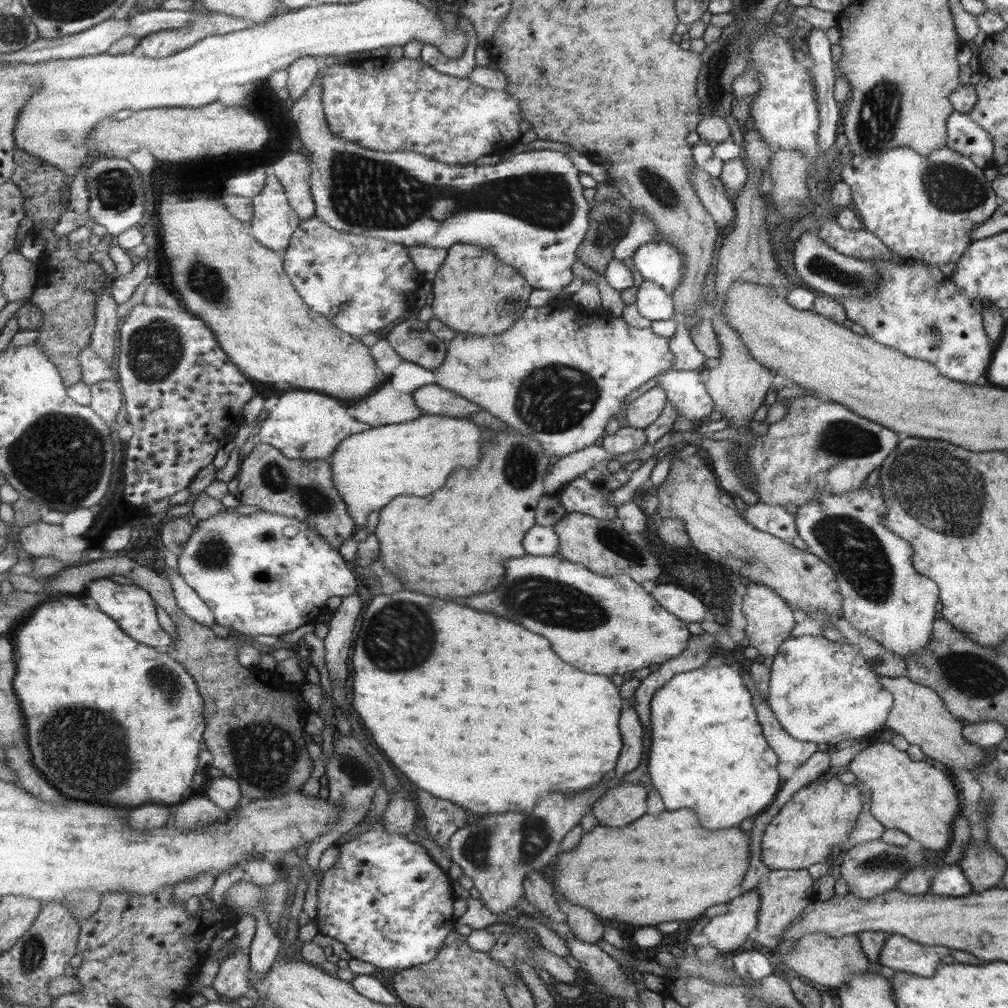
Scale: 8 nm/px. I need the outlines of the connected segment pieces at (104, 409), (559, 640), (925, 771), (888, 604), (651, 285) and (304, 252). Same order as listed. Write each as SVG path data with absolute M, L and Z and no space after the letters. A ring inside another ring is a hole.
M112 379L93 384L91 389L91 408L97 411L108 424L113 424L121 406L125 403L122 388L119 388L116 379Z
M526 552L519 558L507 559L505 566L507 576L503 576L503 582L499 582L493 592L467 596L465 604L471 608L479 608L479 612L491 612L503 616L505 620L515 620L515 624L523 624L523 628L527 628L529 632L547 636L547 640L551 640L551 648L555 648L555 654L561 660L567 660L567 664L583 668L583 672L595 672L601 676L622 675L624 672L647 668L649 664L660 665L686 650L691 634L685 623L663 609L630 576L623 573L599 576L582 564L567 559L559 559L553 555L533 556ZM561 614L567 614L571 620L561 620Z
M867 739L867 745L848 762L846 770L855 776L855 783L869 789L869 812L884 829L903 832L909 839L919 842L922 850L939 851L949 846L949 824L957 816L957 794L949 778L931 768L925 761L913 762L905 751L895 749L891 743Z
M865 481L861 488L853 490L848 493L841 494L820 494L818 498L814 498L804 504L804 506L797 507L794 521L797 526L798 537L803 540L805 546L808 548L809 553L814 553L819 560L822 560L825 564L830 565L830 568L834 571L834 575L837 577L838 588L841 590L842 595L842 610L840 611L840 617L845 619L851 626L855 627L857 632L860 632L863 636L874 640L879 643L887 652L893 652L895 656L901 659L905 659L908 654L918 654L922 648L928 646L928 642L932 638L933 631L933 618L935 618L935 604L937 604L937 586L935 582L931 582L929 578L921 576L915 572L914 565L911 564L911 548L907 544L906 540L897 538L889 528L886 528L885 524L882 524L883 517L886 515L886 505L883 504L882 495L878 487L871 487L865 489Z
M643 279L632 291L636 293L634 305L646 320L651 322L674 318L673 297L661 285L655 284L655 281Z
M319 217L301 220L291 244L284 252L285 270L303 300L315 311L324 314L325 319L360 338L368 334L381 334L385 326L393 324L409 310L416 308L417 292L425 281L425 274L418 271L409 256L408 247L395 241L341 232Z

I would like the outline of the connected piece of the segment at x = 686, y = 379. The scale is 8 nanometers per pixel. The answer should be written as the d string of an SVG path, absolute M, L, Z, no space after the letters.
M699 370L665 371L654 377L655 387L663 389L666 401L685 413L687 420L699 420L713 410L714 404L699 379Z

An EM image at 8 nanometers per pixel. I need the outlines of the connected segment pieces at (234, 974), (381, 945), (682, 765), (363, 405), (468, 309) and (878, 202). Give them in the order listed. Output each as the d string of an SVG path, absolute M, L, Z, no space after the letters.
M240 949L222 961L212 987L227 1000L248 996L253 992L250 968L249 951Z
M383 818L370 826L370 830L359 834L354 837L350 842L346 842L341 845L339 850L341 855L335 865L329 869L329 871L323 876L321 885L318 887L318 905L317 916L315 918L317 928L321 934L326 937L330 937L341 942L345 945L345 949L353 958L363 960L363 962L369 962L377 967L377 969L389 969L400 971L404 969L410 969L418 967L419 965L430 963L437 958L440 951L443 950L443 940L445 936L453 930L453 922L456 922L453 918L453 910L451 910L451 904L453 904L453 890L451 890L451 884L447 880L447 876L443 874L443 870L435 864L435 860L429 856L427 849L411 840L407 840L407 837L399 834L387 834L383 830Z
M731 665L707 668L673 675L650 700L650 744L646 775L652 789L663 800L665 811L685 809L695 813L703 829L729 830L753 814L765 810L778 794L777 753L761 736L761 725L755 720L751 695L742 683L738 669Z
M389 382L355 404L352 413L372 428L411 422L423 416L413 394L398 392Z
M463 243L452 244L436 276L431 307L437 320L455 333L493 336L505 332L528 307L527 297L532 288L519 272L502 263L492 250Z
M945 145L927 156L902 146L879 153L879 156L873 158L852 157L853 160L845 161L840 172L841 180L849 186L850 207L858 214L867 232L877 236L891 254L904 260L913 259L932 266L957 262L973 241L970 239L971 231L991 218L997 208L997 196L983 178L983 172L977 170L977 165L969 157Z

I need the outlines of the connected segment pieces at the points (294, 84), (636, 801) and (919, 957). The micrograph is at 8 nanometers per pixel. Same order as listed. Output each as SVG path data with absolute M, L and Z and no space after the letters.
M302 56L289 68L288 90L289 96L295 101L301 98L322 70L322 61L314 56Z
M623 782L607 789L591 806L590 813L599 826L625 826L639 816L646 815L646 793L647 788L637 782Z
M889 935L881 948L878 963L893 971L901 971L915 976L933 976L935 966L951 949L945 946L919 945L910 938Z

